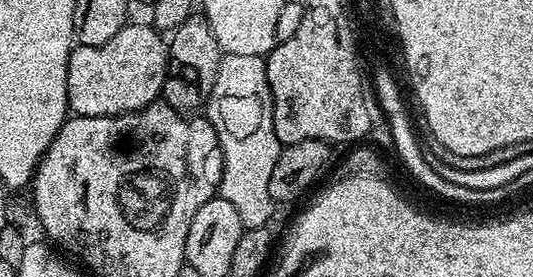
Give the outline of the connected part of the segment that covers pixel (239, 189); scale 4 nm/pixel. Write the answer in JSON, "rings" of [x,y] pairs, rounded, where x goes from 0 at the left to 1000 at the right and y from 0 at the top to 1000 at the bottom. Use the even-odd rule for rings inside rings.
{"rings":[[[418,195],[413,238],[407,245],[398,332],[386,361],[385,422],[400,448],[418,552],[418,646],[411,653],[409,697],[422,722],[430,722],[437,751],[445,751],[445,780],[452,780],[452,809],[458,823],[473,830],[501,816],[507,805],[508,755],[512,755],[505,708],[505,635],[512,635],[512,592],[520,592],[527,520],[512,462],[512,361],[499,220],[482,202]]]}

